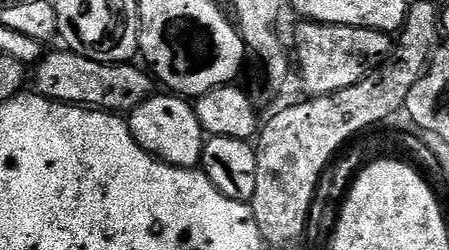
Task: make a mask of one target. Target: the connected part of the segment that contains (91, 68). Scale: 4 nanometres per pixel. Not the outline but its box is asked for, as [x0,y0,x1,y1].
[32,50,155,114]

